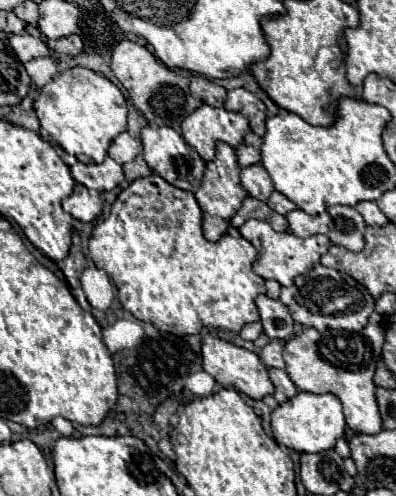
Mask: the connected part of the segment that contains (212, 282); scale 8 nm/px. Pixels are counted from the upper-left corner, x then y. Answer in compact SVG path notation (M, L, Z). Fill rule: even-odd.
M156 173L136 179L116 197L110 217L94 227L88 249L94 265L106 271L118 287L122 307L160 331L192 335L202 327L216 327L238 333L244 325L260 319L254 299L266 289L264 279L252 271L256 249L246 239L234 239L230 235L220 237L216 243L206 241L202 235L202 211L194 195L172 187Z

